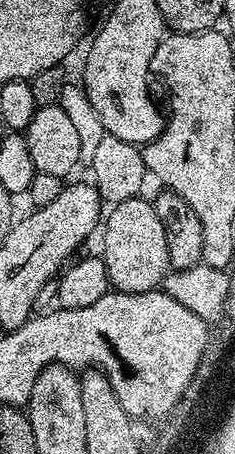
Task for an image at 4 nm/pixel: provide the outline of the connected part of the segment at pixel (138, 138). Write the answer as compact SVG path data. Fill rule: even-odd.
M81 68L81 84L89 102L97 110L104 131L114 140L123 140L129 146L142 146L157 139L165 127L165 116L159 112L150 92L151 68Z

